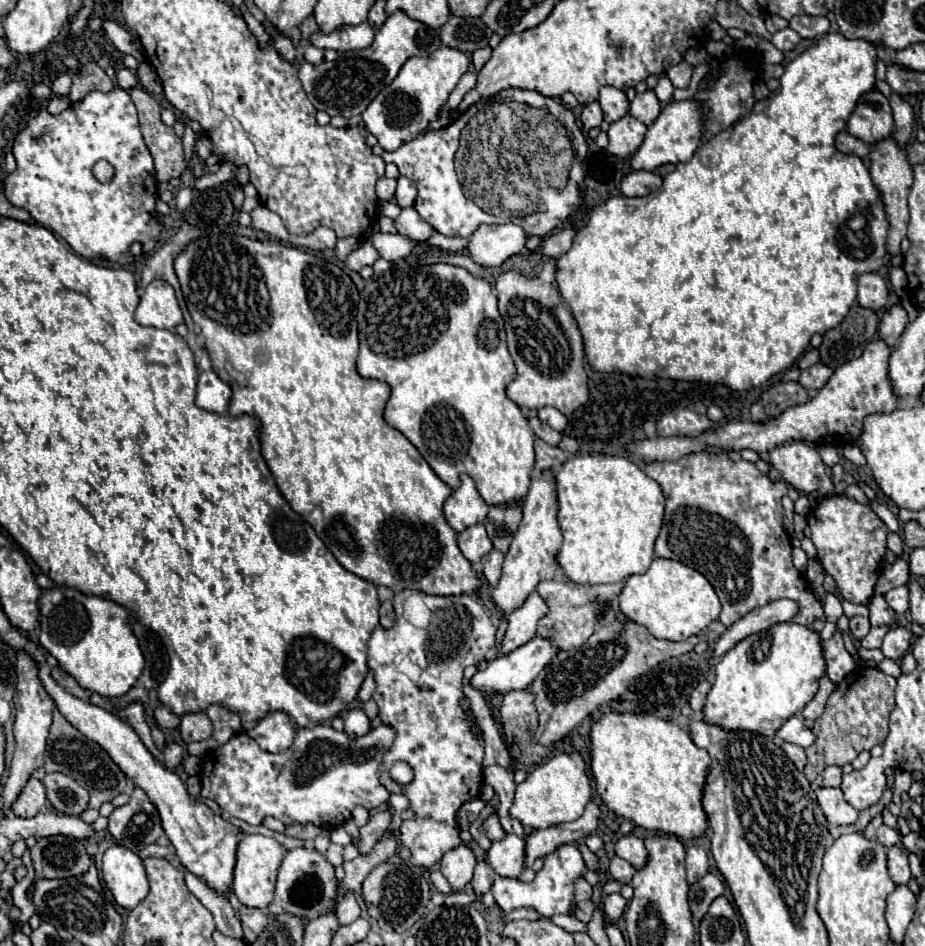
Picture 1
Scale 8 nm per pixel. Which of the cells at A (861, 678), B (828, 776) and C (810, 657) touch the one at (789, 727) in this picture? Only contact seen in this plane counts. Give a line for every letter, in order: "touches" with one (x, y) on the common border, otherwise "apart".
A: touches (814, 741)
B: apart
C: touches (784, 722)

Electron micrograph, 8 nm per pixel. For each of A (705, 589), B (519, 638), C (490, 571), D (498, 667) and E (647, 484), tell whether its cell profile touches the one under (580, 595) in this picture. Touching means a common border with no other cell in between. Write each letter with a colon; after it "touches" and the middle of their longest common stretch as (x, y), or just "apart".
A: touches (620, 591)
B: touches (547, 609)
C: apart
D: touches (549, 641)
E: touches (590, 584)

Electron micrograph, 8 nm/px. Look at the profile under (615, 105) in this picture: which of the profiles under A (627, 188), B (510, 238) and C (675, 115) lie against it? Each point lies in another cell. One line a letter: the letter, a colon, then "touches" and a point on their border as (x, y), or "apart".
A: apart
B: apart
C: apart

